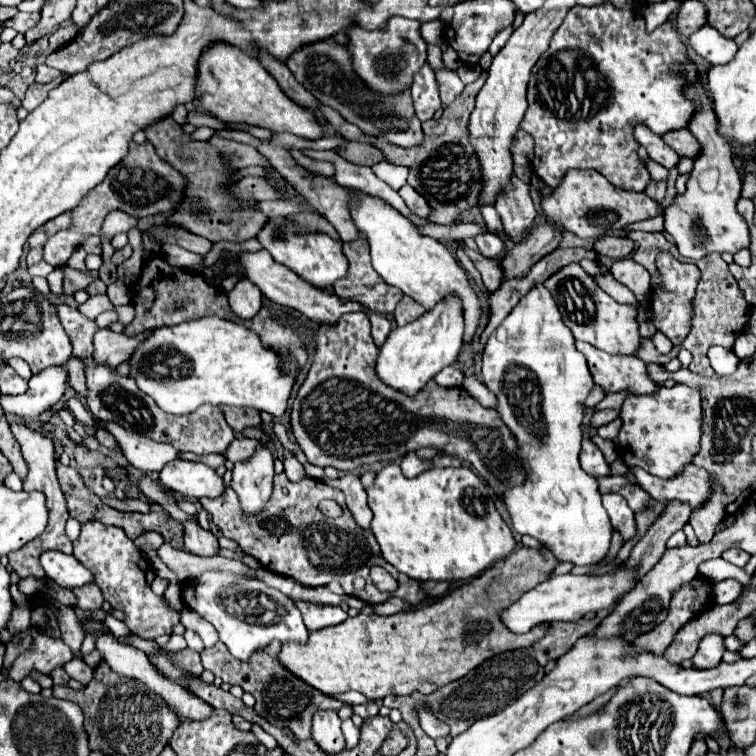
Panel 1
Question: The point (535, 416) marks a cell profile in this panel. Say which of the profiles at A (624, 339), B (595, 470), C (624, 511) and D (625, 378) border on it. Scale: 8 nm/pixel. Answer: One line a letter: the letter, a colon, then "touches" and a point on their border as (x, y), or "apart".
A: touches (559, 310)
B: touches (579, 461)
C: touches (606, 511)
D: touches (586, 361)

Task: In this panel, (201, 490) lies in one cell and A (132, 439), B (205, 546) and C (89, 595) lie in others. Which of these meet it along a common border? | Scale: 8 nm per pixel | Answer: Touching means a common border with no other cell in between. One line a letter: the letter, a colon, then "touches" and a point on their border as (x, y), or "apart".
A: touches (167, 464)
B: apart
C: apart

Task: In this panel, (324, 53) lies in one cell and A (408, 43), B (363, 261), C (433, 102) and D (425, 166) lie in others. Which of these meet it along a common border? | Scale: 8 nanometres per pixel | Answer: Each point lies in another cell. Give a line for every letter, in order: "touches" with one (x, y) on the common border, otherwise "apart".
A: touches (363, 80)
B: apart
C: touches (414, 107)
D: touches (416, 145)

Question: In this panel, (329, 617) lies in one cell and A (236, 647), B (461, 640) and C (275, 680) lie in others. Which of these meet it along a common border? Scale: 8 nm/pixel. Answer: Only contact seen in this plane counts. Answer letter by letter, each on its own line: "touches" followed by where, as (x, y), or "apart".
A: touches (301, 615)
B: touches (329, 626)
C: apart

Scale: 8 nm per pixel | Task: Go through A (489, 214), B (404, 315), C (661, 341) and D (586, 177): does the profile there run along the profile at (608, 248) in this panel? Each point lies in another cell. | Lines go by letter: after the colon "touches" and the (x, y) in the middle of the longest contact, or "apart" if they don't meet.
A: apart
B: apart
C: apart
D: touches (606, 234)

